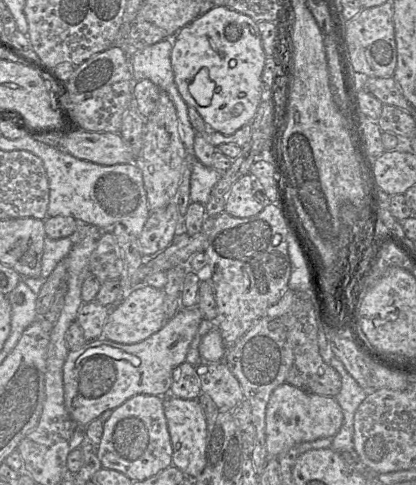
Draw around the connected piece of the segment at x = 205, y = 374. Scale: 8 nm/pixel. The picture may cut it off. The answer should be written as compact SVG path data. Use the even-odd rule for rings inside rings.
M224 361L196 366L201 392L207 394L219 410L231 411L244 399L241 386Z

